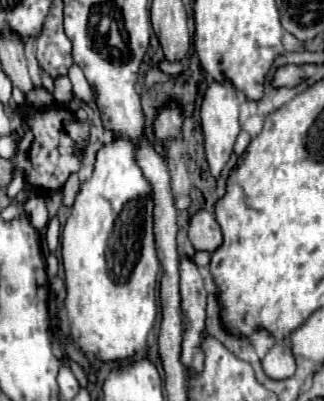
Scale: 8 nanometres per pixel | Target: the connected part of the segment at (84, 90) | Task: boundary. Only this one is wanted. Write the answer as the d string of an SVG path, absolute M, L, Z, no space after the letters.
M73 65L73 67L69 69L69 79L71 79L71 83L73 83L73 93L75 93L83 103L91 103L91 101L93 101L93 89L91 89L91 85L87 83L83 71L81 71L77 65Z

